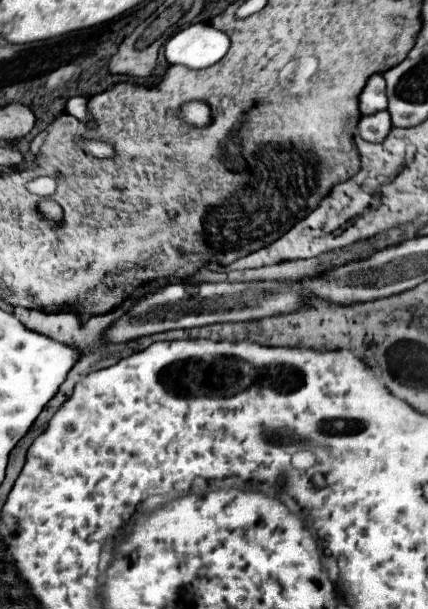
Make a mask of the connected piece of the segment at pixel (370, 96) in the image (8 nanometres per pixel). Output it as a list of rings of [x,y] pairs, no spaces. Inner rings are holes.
[[[380,72],[372,74],[364,86],[364,90],[358,96],[358,108],[362,116],[376,114],[380,110],[386,110],[386,82]]]

